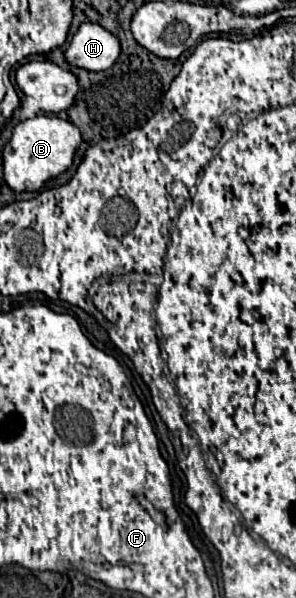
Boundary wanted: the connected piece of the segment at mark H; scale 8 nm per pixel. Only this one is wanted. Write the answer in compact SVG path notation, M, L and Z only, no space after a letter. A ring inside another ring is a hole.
M82 23L74 33L64 57L70 65L86 71L106 71L120 55L120 41L98 23Z

